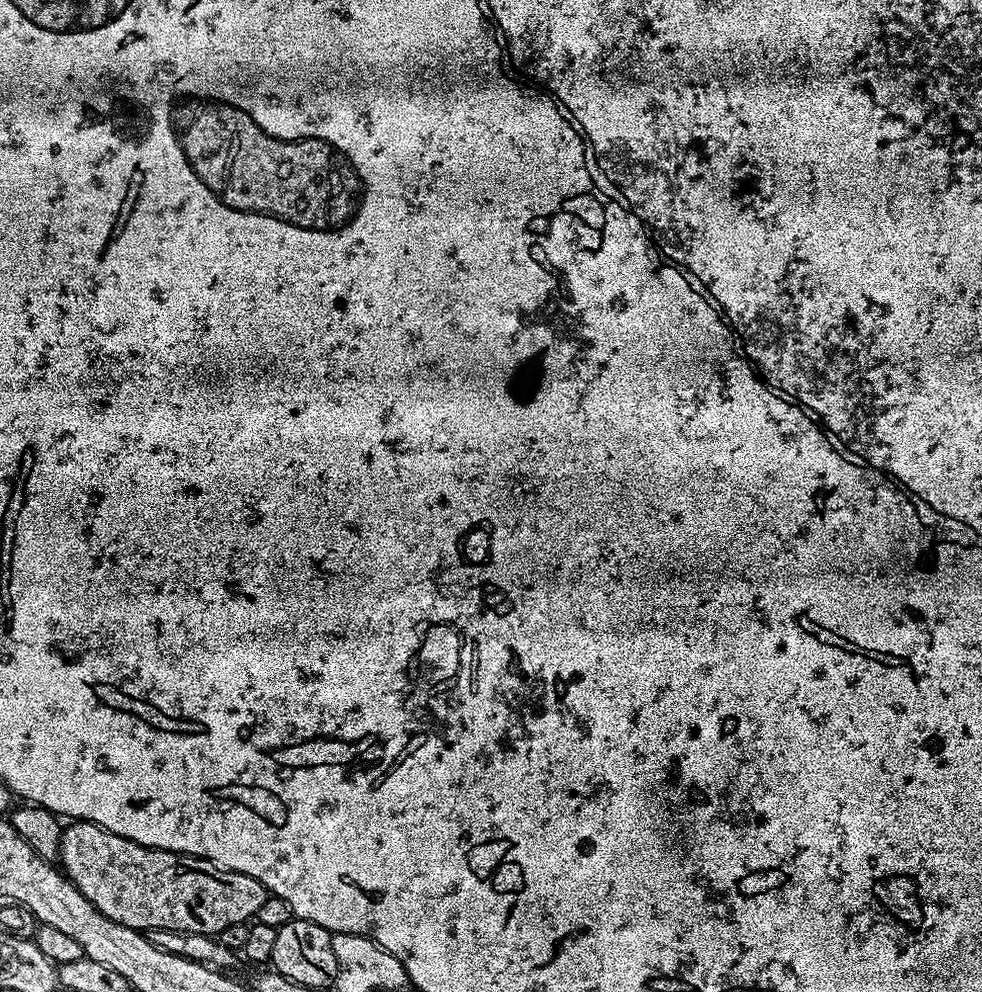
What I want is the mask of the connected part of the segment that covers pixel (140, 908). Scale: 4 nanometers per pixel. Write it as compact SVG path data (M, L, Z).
M78 820L69 825L60 834L58 864L64 875L96 909L106 914L106 918L122 926L130 926L137 932L193 932L203 936L216 936L226 930L226 926L248 924L258 916L262 904L270 896L262 882L258 882L258 878L227 872L208 860L199 860L197 856L147 848L92 824L89 820Z

